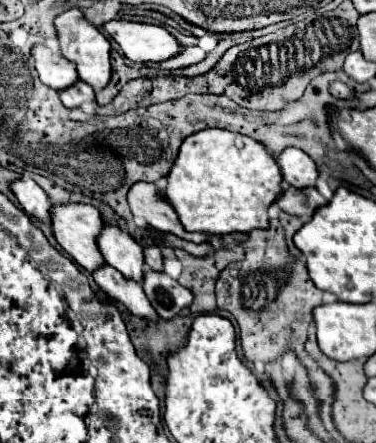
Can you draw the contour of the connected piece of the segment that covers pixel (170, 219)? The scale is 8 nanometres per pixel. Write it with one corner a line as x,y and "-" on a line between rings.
136,183
134,187
130,187
128,203
134,217
146,219
146,223
160,233
172,233
192,243
216,243
218,239
218,235
210,235
210,233
184,231
182,223
178,223
178,215
174,207
166,201
162,191
154,183

